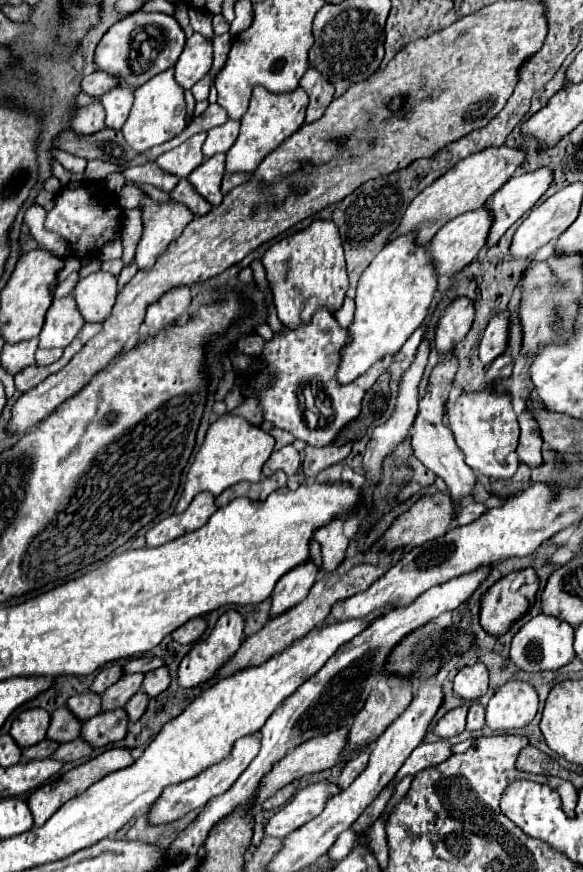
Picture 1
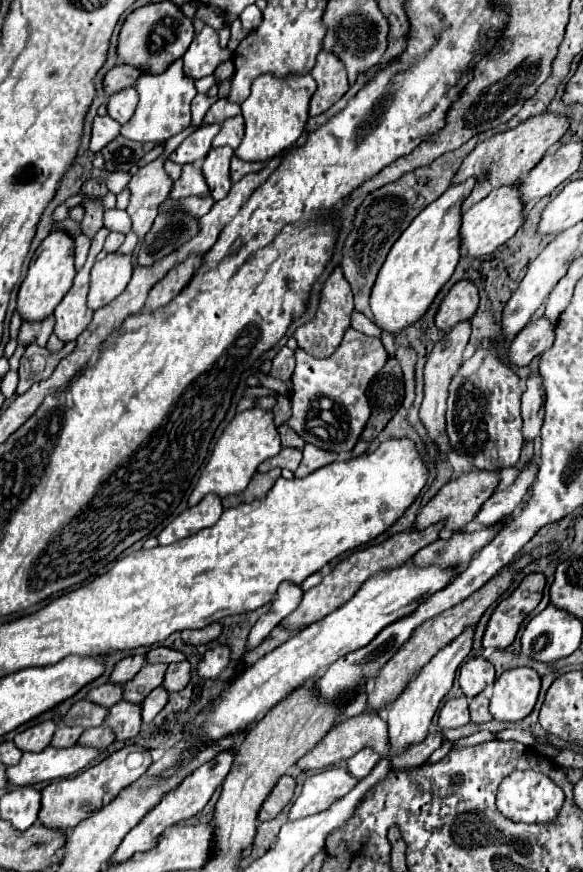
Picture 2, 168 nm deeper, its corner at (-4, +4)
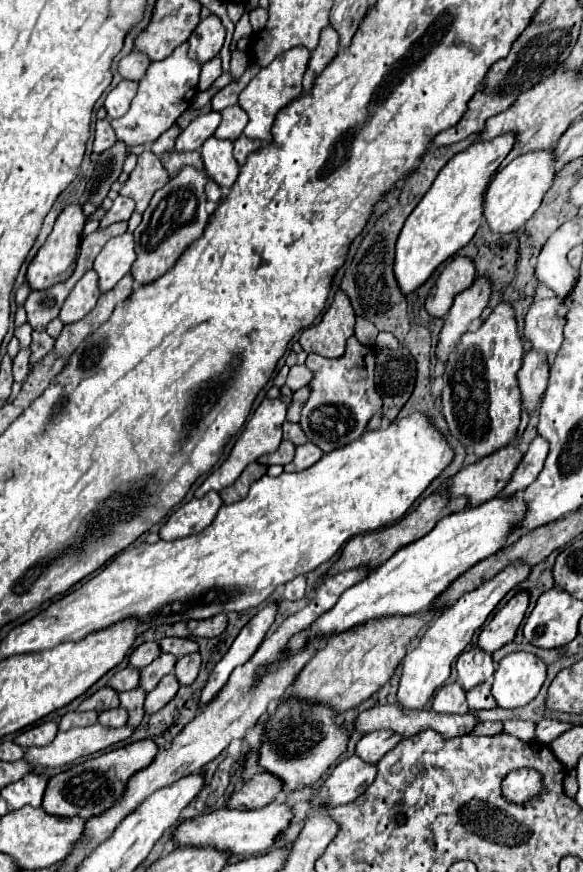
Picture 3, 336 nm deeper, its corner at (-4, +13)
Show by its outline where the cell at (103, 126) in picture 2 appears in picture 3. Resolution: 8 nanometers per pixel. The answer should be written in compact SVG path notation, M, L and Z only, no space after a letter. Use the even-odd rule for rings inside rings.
M100 119L96 123L96 133L94 133L94 153L104 153L106 149L110 149L116 143L116 133L110 125L108 119Z

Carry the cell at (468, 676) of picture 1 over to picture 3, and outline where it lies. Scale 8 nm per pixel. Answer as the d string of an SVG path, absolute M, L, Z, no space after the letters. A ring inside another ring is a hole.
M474 647L470 651L464 651L458 657L456 671L458 671L458 681L460 681L462 689L468 691L474 685L480 685L492 677L492 673L494 673L492 657L490 657L490 653L482 651L480 647Z

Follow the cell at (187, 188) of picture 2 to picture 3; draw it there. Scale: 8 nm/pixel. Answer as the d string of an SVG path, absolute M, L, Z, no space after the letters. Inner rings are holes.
M176 149L164 153L160 157L162 165L166 167L166 171L174 177L184 165L192 165L196 169L202 169L202 159L200 159L200 153L198 151L190 151L190 153L178 153Z

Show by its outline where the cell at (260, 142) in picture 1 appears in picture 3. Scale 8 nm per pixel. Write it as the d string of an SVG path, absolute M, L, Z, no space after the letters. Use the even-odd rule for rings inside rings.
M294 47L280 57L276 57L268 67L260 69L260 73L246 85L246 89L240 93L240 107L248 113L250 121L244 129L244 135L250 139L260 139L264 143L272 141L272 125L276 119L276 113L288 105L292 99L296 99L302 93L302 75L308 67L310 51L306 47Z

